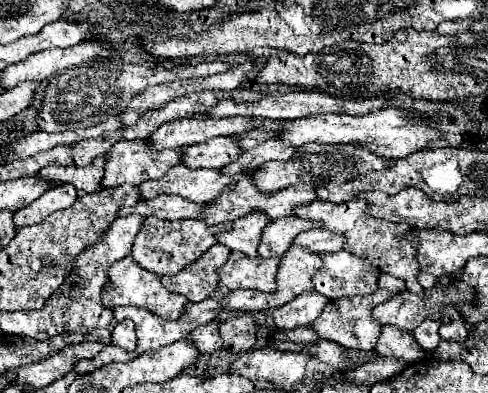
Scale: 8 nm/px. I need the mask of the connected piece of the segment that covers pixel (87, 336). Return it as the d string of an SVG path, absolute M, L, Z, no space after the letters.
M100 328L100 330L92 330L92 332L84 332L84 334L78 334L82 340L96 340L100 344L112 344L112 336L110 336L110 330L108 328Z

